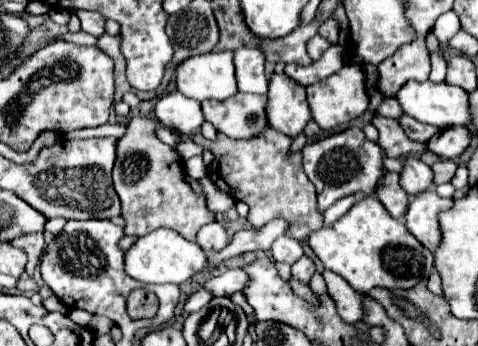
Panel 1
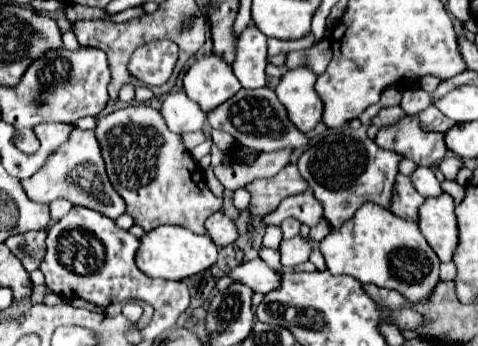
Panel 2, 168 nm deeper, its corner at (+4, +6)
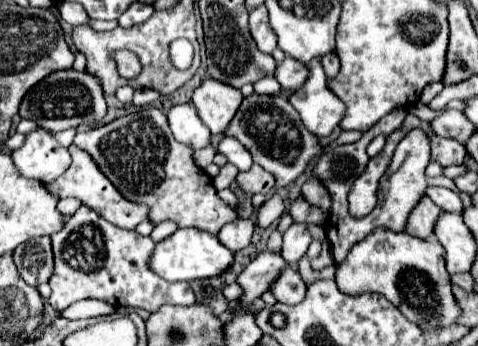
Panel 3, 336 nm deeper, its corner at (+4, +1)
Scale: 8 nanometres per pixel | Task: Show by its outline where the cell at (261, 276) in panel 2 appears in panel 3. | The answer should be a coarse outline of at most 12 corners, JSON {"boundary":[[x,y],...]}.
{"boundary":[[284,268],[268,290],[282,304],[302,302],[306,284]]}

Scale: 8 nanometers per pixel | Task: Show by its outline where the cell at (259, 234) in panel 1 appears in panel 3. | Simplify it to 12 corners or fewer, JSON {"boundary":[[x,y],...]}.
{"boundary":[[316,178],[304,182],[300,194],[310,206],[330,210],[328,192]]}

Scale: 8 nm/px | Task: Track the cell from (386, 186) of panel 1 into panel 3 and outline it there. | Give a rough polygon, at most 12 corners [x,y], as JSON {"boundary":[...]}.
{"boundary":[[422,196],[412,208],[406,232],[428,238],[440,208]]}

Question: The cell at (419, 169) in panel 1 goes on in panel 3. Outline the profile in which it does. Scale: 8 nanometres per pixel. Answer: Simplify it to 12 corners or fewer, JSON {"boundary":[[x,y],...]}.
{"boundary":[[430,186],[426,196],[444,212],[462,212],[448,188]]}

